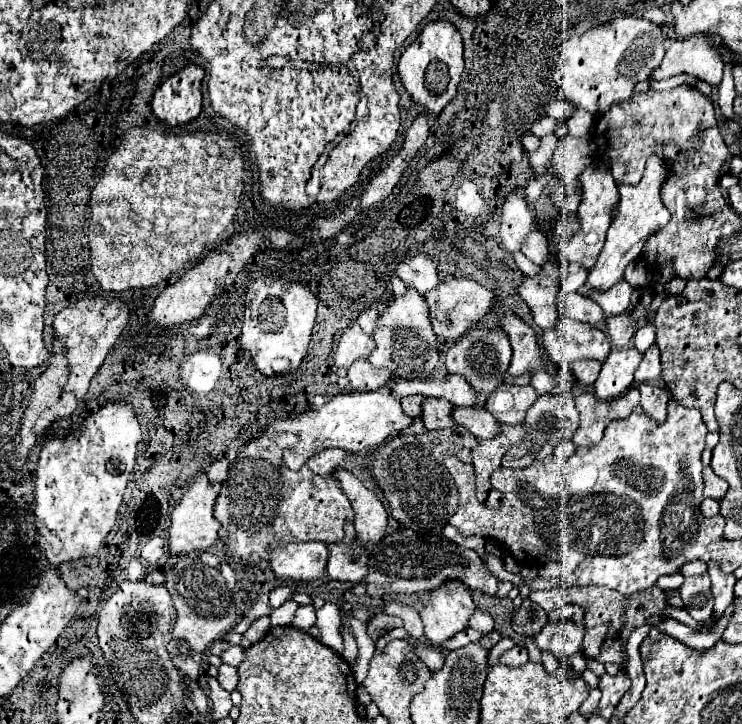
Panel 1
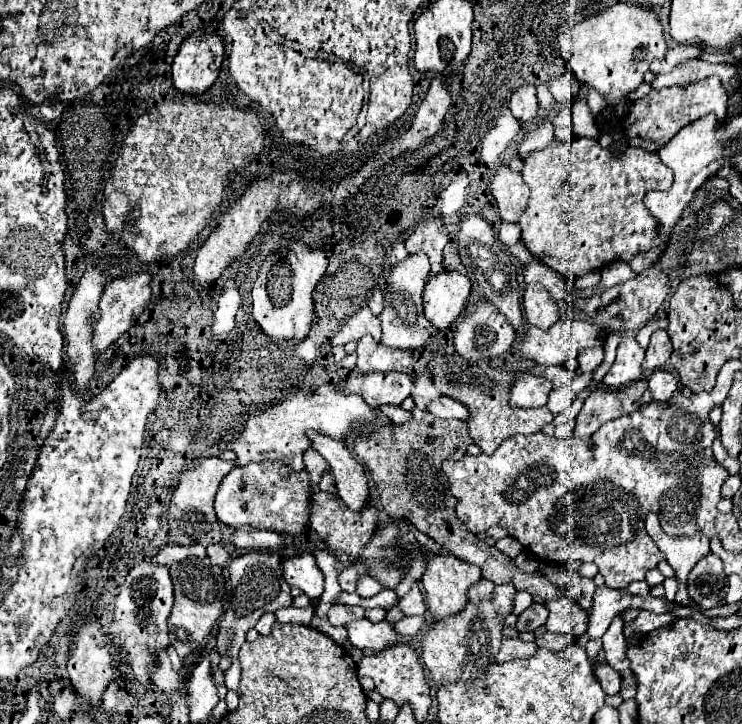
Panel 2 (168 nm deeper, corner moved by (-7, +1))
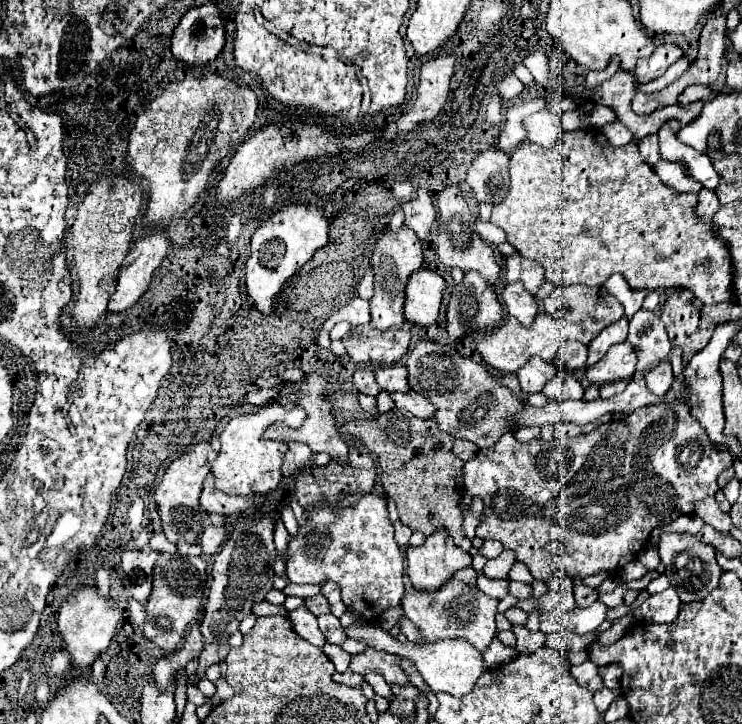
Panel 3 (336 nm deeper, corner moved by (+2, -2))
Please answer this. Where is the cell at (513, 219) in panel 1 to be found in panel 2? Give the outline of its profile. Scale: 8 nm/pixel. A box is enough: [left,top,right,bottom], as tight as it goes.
[491,166,529,224]

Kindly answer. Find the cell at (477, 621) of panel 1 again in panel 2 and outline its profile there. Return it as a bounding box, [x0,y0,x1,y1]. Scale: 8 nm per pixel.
[469,578,495,606]

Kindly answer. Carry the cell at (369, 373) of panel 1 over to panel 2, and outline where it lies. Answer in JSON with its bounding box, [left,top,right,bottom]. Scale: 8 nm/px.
[357,336,413,374]

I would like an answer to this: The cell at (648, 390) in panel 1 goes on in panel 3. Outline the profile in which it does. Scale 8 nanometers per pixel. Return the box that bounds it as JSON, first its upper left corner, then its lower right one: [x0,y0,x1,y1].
[646,361,674,395]

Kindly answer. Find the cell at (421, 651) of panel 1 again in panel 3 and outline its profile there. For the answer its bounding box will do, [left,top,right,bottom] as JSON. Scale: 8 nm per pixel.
[317,613,346,645]

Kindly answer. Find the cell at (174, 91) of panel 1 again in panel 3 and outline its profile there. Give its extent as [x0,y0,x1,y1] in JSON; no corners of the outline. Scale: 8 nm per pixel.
[172,3,226,65]

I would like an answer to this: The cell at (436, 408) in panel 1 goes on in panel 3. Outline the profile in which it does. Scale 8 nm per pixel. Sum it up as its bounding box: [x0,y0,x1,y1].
[374,365,408,391]

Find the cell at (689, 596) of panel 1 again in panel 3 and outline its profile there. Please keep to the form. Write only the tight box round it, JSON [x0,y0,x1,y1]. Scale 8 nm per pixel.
[658,533,720,603]

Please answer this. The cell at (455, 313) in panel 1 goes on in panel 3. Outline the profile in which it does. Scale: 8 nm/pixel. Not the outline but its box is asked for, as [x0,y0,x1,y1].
[404,269,446,327]

